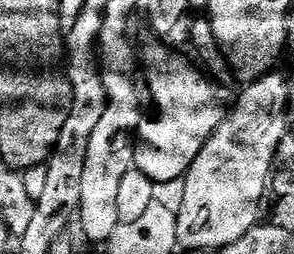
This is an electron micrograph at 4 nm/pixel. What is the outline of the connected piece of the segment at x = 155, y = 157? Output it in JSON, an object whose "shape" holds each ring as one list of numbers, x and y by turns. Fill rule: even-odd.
{"shape":[[152,42,156,43,142,47,142,63,146,68,146,91,151,106,152,103,156,106,156,116,139,128,134,167,146,173,153,183,163,185,175,179,176,182,183,180,198,153,202,153,210,137,224,122,226,111,220,108,213,80,191,58,175,55,164,44,167,42]]}

